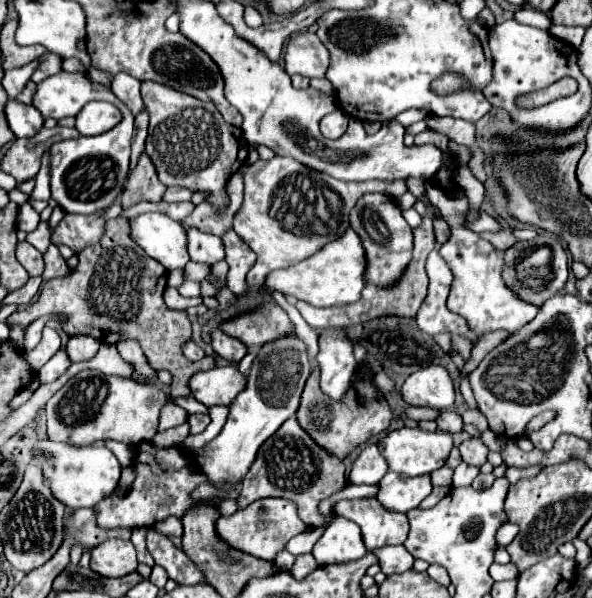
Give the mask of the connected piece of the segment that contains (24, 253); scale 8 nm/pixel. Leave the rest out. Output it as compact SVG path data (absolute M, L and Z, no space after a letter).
M22 241L16 247L16 257L22 263L22 267L30 273L31 277L41 276L44 271L44 261L42 261L42 253L36 251L30 243Z

